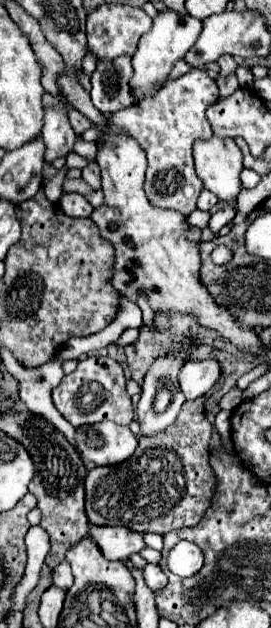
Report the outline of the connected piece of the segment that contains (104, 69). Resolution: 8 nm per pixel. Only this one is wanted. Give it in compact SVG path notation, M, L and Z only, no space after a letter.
M121 57L117 63L97 63L97 69L91 77L93 105L107 115L133 105L133 97L129 95L127 87L131 75L133 69L129 57Z

